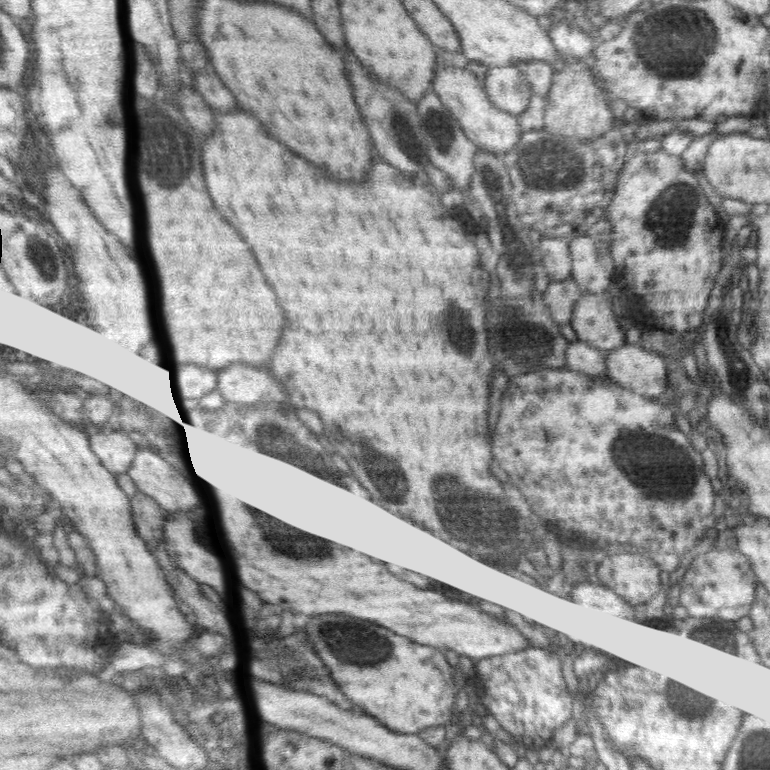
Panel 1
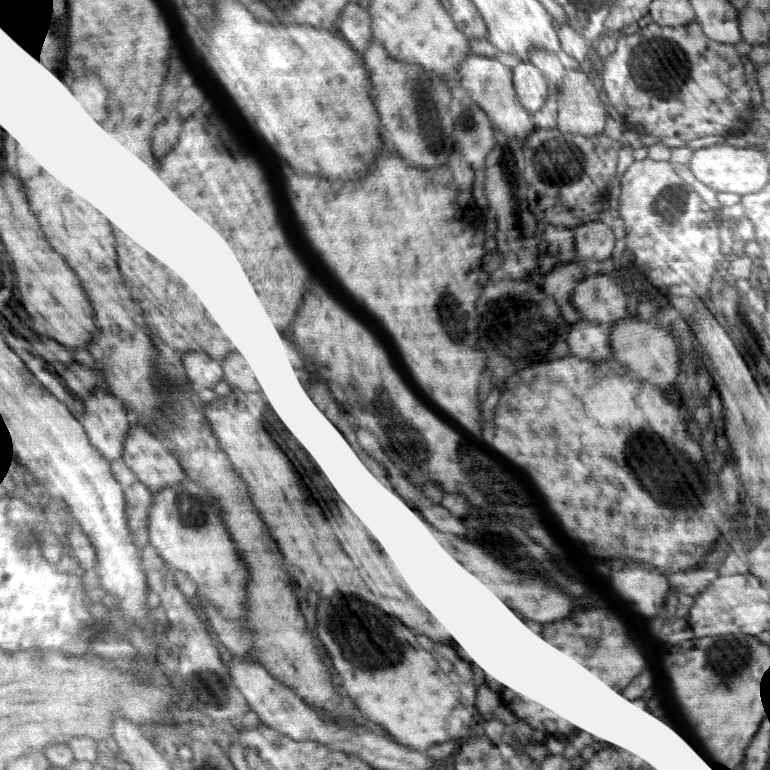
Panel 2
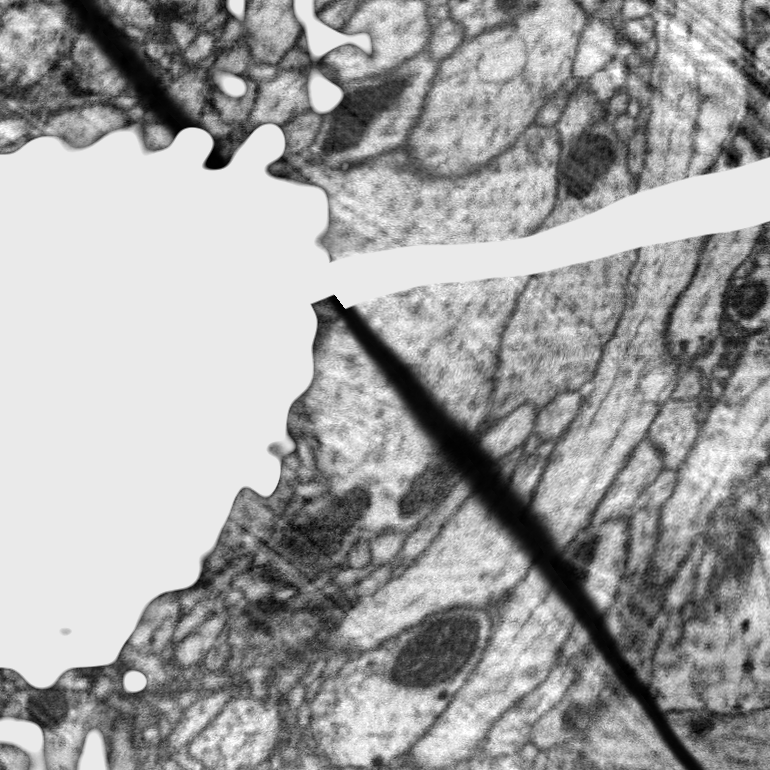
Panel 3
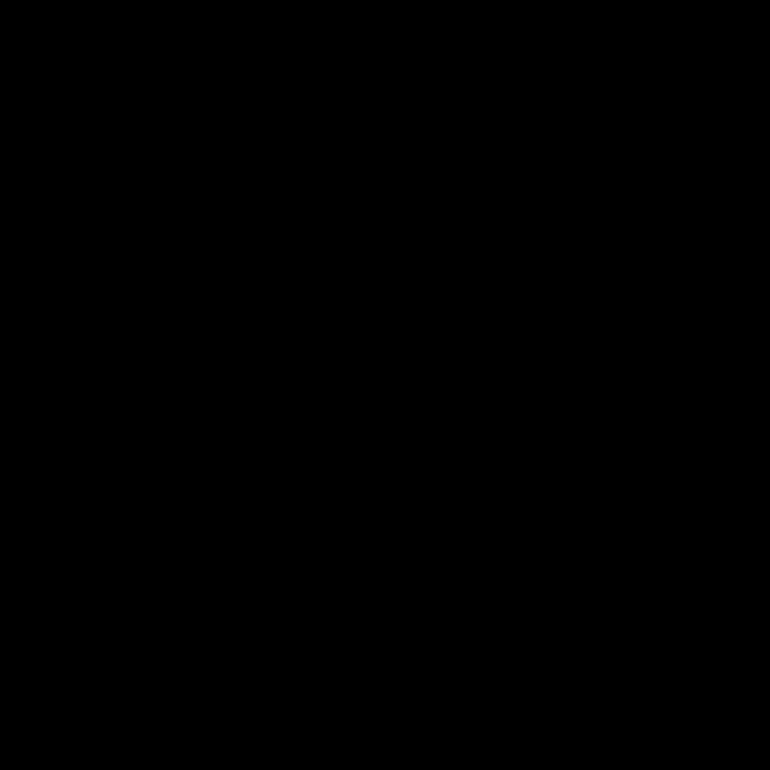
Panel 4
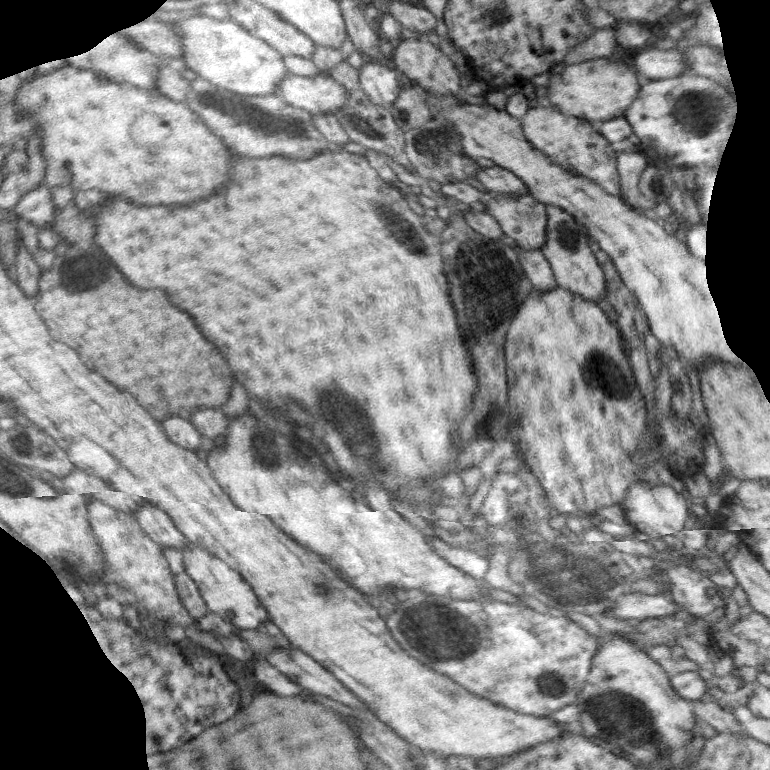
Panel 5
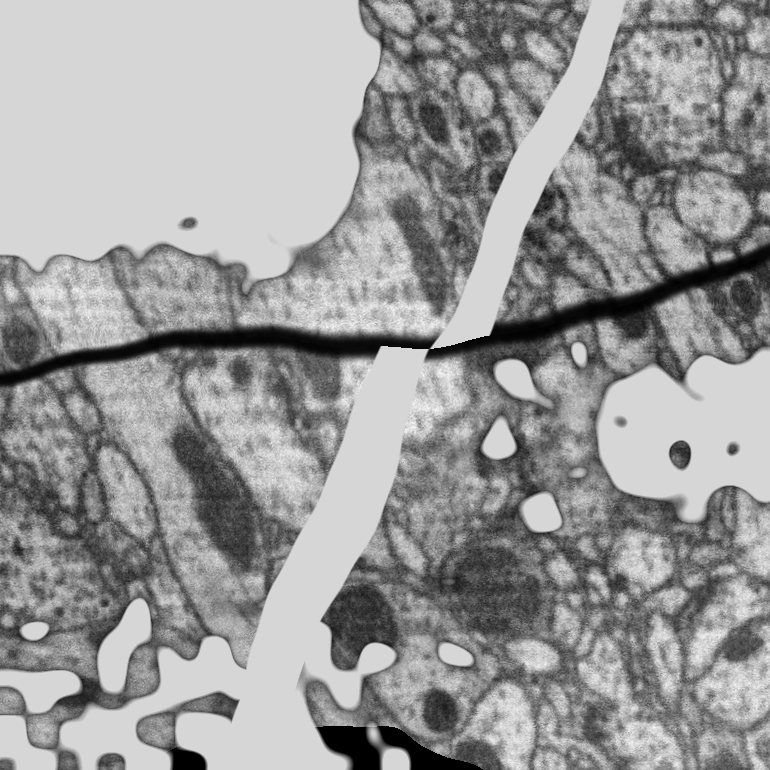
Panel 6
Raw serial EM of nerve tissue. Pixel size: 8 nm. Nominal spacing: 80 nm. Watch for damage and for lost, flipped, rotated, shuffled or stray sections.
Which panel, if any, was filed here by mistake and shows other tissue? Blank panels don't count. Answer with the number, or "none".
none

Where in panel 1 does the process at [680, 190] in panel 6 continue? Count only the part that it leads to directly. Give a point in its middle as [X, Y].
[752, 169]

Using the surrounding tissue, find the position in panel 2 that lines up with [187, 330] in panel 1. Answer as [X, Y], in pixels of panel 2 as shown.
[191, 321]

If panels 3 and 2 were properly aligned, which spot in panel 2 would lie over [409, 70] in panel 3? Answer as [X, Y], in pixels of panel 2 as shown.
[379, 50]

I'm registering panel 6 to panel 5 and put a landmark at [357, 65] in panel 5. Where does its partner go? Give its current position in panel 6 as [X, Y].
[461, 67]

